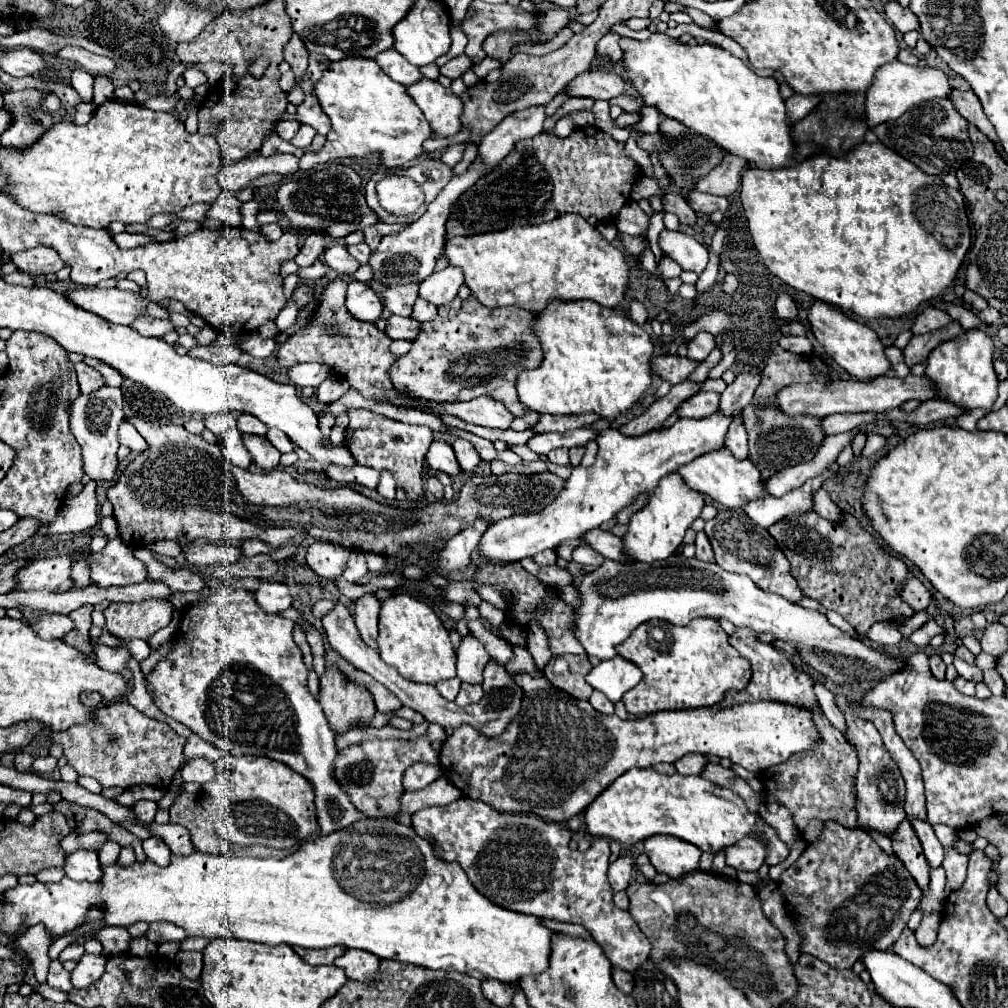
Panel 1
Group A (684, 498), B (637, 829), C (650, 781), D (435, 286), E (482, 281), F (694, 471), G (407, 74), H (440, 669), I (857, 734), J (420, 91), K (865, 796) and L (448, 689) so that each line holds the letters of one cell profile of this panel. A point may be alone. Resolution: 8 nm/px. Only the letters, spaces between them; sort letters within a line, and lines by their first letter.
A
B C
D
E
F
G
H
I K
J
L

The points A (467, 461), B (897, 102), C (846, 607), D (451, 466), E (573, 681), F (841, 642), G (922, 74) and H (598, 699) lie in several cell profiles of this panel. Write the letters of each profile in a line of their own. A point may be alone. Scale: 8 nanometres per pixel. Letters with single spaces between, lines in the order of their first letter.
A
B G
C
D
E
F
H

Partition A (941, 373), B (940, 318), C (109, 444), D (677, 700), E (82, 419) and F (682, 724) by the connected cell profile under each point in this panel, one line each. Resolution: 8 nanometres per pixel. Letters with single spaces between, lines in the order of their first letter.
A
B
C E
D
F

